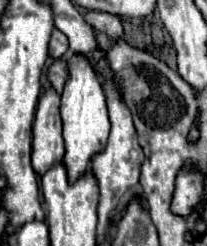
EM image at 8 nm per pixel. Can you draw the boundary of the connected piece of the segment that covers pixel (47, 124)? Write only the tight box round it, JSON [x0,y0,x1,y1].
[32,88,64,174]

